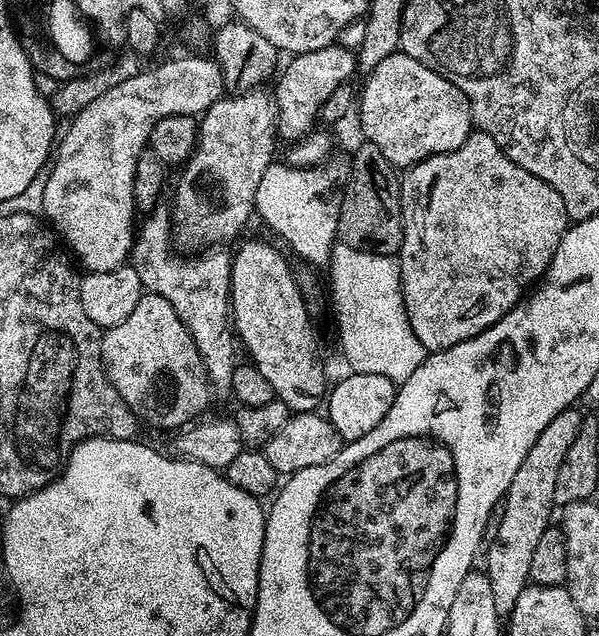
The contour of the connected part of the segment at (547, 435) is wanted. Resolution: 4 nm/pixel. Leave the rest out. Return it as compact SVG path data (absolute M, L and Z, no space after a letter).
M571 407L560 411L544 431L540 431L540 439L532 443L532 451L524 455L524 463L516 470L516 476L508 487L504 500L501 502L502 518L500 531L496 531L496 539L492 547L484 550L486 566L484 572L488 583L492 583L492 599L496 602L499 618L509 618L512 607L516 607L516 599L520 591L524 591L530 581L532 555L536 551L536 542L540 535L551 528L550 516L556 513L554 492L556 491L556 475L560 465L568 454L572 442L580 432L583 414L577 413L577 408Z

